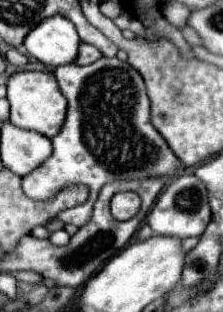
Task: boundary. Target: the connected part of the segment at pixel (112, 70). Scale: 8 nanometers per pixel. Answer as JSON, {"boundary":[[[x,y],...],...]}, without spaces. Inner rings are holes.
{"boundary":[[[98,58],[90,66],[60,66],[54,70],[60,90],[68,100],[68,116],[56,138],[52,138],[52,156],[34,172],[22,178],[22,190],[32,200],[50,200],[62,188],[82,184],[90,190],[84,204],[62,210],[58,218],[64,224],[84,226],[88,222],[98,192],[114,180],[174,176],[178,158],[166,140],[156,132],[150,120],[150,100],[138,70],[118,58]],[[128,120],[128,124],[126,124]]]}

